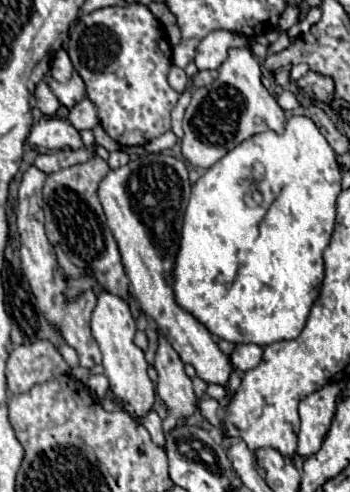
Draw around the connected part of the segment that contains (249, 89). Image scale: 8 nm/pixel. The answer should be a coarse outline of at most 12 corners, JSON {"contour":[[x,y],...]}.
{"contour":[[251,45],[195,89],[183,157],[207,169],[241,141],[283,133]]}

